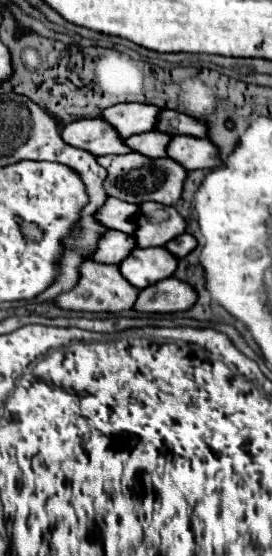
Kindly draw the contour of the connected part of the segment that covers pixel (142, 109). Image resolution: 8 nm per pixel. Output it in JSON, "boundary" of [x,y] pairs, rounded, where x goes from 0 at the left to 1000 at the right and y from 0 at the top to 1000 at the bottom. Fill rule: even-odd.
{"boundary":[[[452,183],[379,198],[379,212],[401,216],[401,223],[438,237],[445,248],[563,234],[577,223],[577,209],[592,209],[585,191],[511,183]]]}

